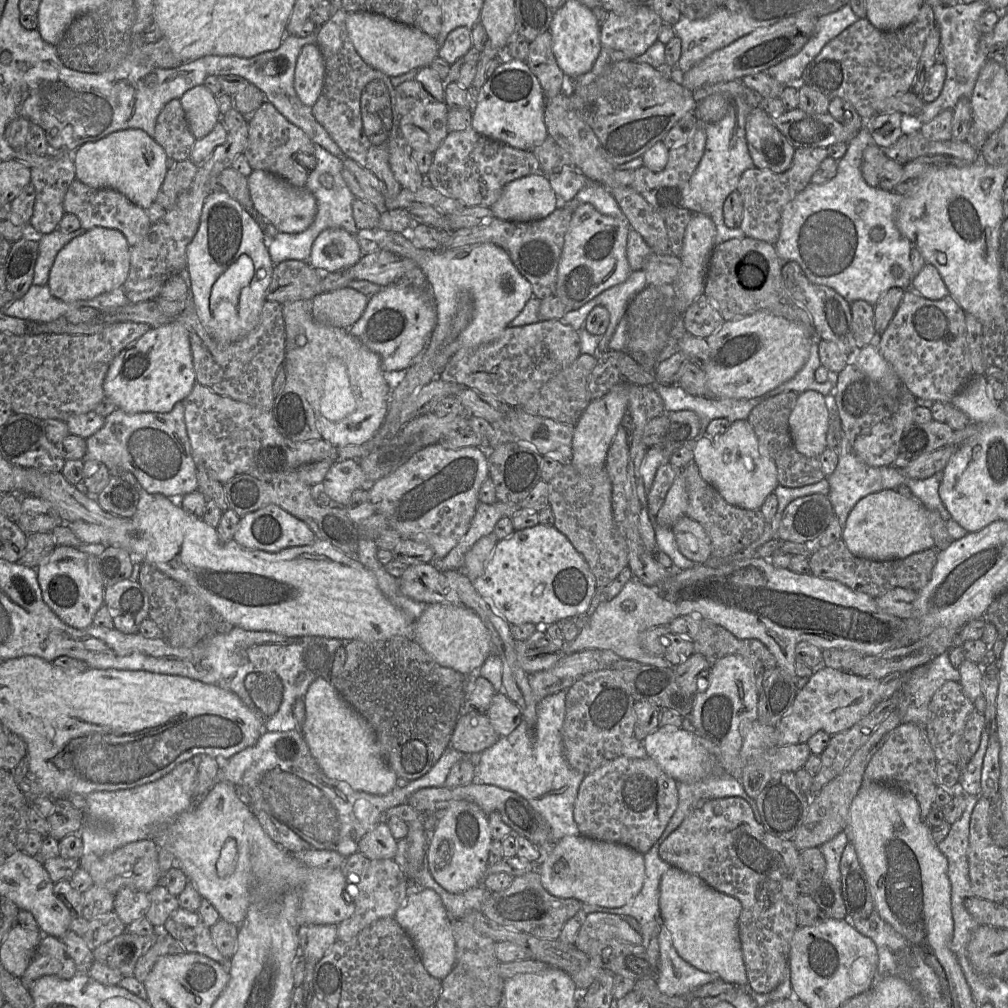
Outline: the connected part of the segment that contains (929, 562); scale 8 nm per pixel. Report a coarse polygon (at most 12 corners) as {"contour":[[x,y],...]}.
{"contour":[[841,537],[815,545],[812,575],[876,598],[916,592],[931,578],[937,551],[876,561],[852,554]]}

